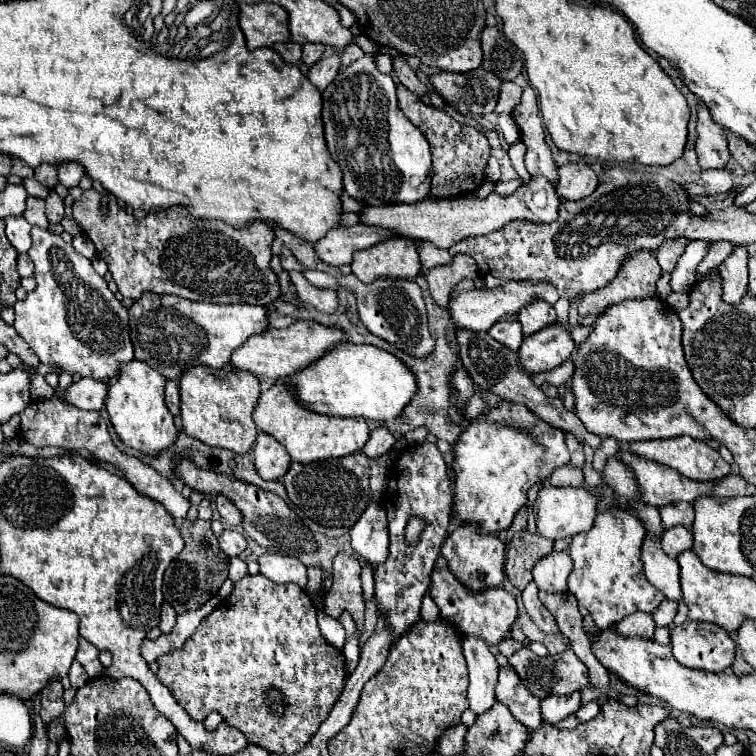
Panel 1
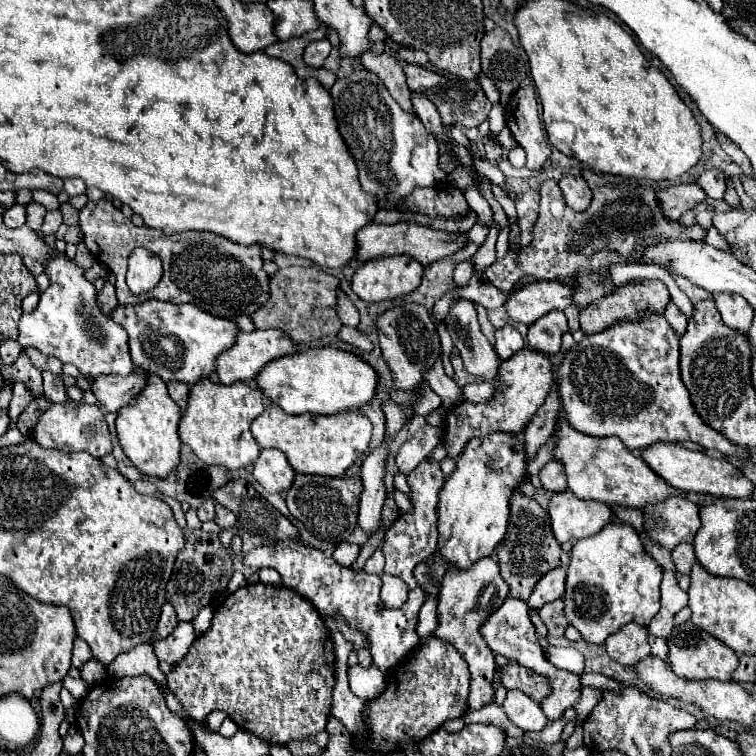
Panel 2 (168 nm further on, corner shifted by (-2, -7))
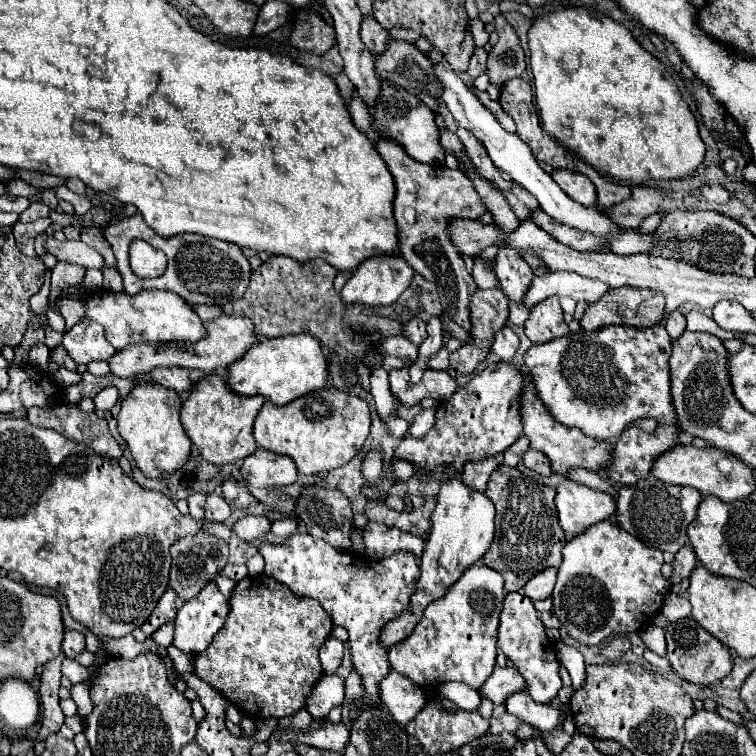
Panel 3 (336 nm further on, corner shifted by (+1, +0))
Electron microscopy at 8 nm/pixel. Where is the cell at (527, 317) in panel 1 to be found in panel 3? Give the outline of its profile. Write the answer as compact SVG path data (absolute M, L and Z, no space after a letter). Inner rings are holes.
M543 300L537 308L531 308L531 314L525 322L525 334L533 344L551 342L559 336L569 334L567 324L563 322L563 310L559 300Z

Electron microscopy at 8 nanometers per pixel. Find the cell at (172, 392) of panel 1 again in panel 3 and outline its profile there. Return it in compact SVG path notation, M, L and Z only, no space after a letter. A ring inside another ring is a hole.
M159 368L159 370L151 372L151 378L157 384L161 384L165 388L171 388L171 390L175 390L179 394L187 394L193 388L187 368Z

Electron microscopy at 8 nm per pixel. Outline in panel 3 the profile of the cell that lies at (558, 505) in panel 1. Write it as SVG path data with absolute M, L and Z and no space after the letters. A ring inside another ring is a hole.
M569 478L557 486L555 504L559 512L559 524L569 536L577 536L591 524L611 518L617 510L615 500L609 494L577 484Z

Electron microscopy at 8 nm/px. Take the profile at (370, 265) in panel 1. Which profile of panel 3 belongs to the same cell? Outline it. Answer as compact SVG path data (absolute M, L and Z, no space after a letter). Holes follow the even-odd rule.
M401 254L373 256L373 258L367 258L365 262L361 262L359 268L351 274L351 278L347 280L347 284L341 290L341 298L345 304L361 302L367 306L389 306L409 288L413 276L415 276L413 268Z

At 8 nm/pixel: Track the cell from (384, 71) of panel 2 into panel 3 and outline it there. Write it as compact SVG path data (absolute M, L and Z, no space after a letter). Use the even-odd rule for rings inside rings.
M363 18L361 24L361 40L369 48L373 56L381 56L389 46L389 30L381 28L375 18Z

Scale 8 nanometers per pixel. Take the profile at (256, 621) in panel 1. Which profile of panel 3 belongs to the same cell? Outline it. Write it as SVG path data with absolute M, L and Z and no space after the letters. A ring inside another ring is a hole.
M265 574L247 576L237 582L229 600L229 616L215 634L211 646L205 652L193 656L193 674L207 682L213 690L221 692L221 696L225 696L225 700L229 700L243 716L255 722L269 718L289 718L307 706L315 684L323 676L319 648L329 638L331 630L333 622L317 600L295 596L285 584Z

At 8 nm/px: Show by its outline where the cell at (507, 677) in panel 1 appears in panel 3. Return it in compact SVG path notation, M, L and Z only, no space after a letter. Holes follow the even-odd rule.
M525 690L511 694L505 700L505 708L509 714L517 716L519 720L523 720L539 730L553 730L561 720L561 710L551 708L549 704L547 706L537 704Z

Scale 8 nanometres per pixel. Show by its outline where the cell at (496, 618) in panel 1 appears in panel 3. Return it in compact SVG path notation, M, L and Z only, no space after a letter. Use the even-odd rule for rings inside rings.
M509 592L503 602L499 630L497 630L497 648L511 660L515 668L525 676L527 690L531 698L539 704L549 704L557 692L563 688L561 676L559 676L559 662L555 654L555 644L545 636L545 626L539 620L537 610L533 608L533 602L519 592Z

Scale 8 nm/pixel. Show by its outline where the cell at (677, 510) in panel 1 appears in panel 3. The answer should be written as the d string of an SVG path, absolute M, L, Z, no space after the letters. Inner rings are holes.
M647 476L645 480L639 480L633 486L621 486L617 494L617 522L621 528L625 528L629 534L639 538L643 544L649 544L651 548L659 548L661 552L677 552L687 544L687 526L695 520L697 508L701 504L701 494L693 488L685 486L671 486L655 476Z

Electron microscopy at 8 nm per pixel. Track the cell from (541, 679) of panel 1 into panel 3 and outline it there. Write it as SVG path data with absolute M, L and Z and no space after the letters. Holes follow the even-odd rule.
M495 666L489 680L483 684L481 694L491 698L493 704L503 704L509 694L525 690L525 688L527 688L527 682L515 666L505 666L505 668Z

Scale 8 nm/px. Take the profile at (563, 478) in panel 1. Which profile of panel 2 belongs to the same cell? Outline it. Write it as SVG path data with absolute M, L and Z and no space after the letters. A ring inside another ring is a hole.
M548 461L540 473L538 473L538 479L542 483L544 489L548 491L554 491L554 493L560 493L560 491L566 491L566 475L564 475L564 469L560 463L556 461Z

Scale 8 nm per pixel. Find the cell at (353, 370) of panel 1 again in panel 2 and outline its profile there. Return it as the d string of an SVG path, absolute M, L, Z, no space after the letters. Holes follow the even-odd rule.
M312 347L264 365L254 381L256 387L288 415L336 415L340 411L354 411L366 405L374 397L378 375L368 363L352 353L336 347Z

